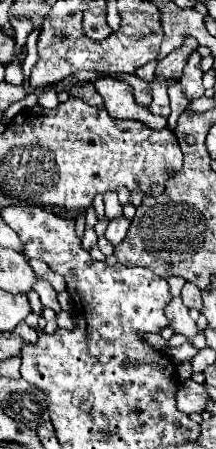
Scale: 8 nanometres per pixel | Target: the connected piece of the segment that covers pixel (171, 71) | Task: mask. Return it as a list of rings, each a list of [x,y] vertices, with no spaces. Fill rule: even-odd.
[[[186,36],[184,44],[176,50],[172,50],[166,58],[162,58],[156,66],[156,76],[158,78],[180,78],[182,76],[182,68],[188,62],[188,56],[198,48],[198,40],[194,36]]]

